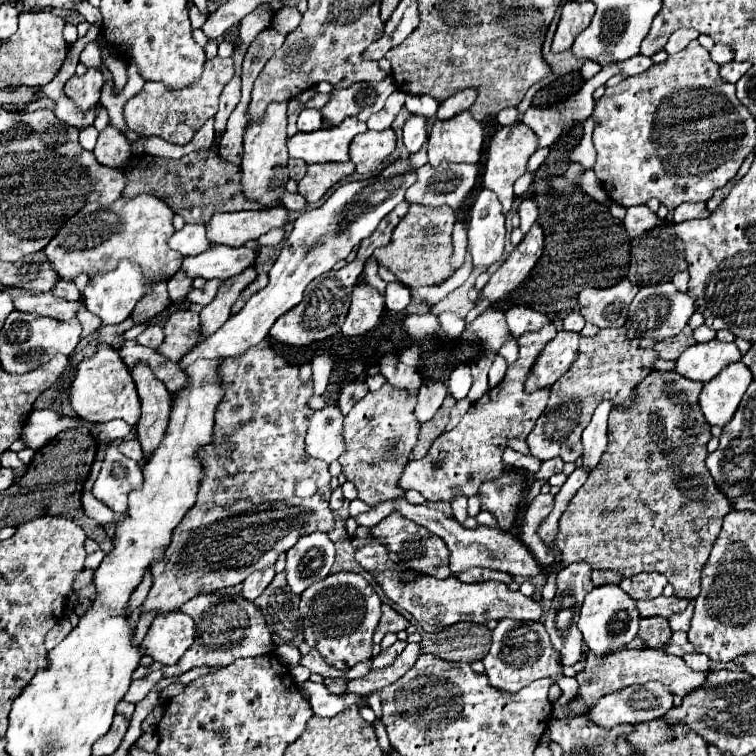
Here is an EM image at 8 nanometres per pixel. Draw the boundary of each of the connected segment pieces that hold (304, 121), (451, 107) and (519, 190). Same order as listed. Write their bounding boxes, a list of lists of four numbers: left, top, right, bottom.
[[298,109,324,133],[436,87,478,119],[514,172,533,196]]

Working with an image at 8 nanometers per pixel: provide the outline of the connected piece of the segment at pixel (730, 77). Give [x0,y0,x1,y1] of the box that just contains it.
[720,61,750,83]

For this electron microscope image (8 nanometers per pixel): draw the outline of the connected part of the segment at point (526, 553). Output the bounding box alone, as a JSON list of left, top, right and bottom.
[350,499,544,577]

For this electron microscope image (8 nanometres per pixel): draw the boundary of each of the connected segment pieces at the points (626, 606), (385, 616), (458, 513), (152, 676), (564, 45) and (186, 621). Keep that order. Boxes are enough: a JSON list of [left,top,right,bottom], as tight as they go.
[[578,583,640,657],[374,605,410,645],[450,493,468,523],[124,671,164,703],[552,1,594,53],[142,613,194,665]]

